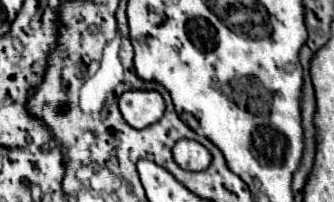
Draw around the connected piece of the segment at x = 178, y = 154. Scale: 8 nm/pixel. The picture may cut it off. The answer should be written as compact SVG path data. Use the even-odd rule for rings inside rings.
M186 138L178 140L176 146L172 148L172 154L184 170L192 170L192 172L206 170L212 162L212 154L208 152L208 148L196 140L186 140Z

